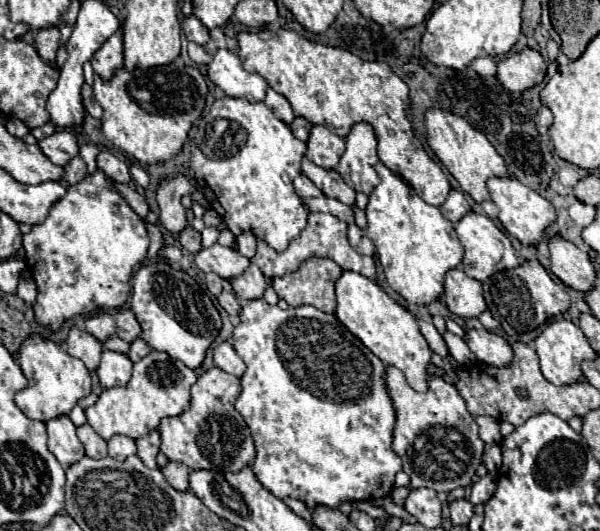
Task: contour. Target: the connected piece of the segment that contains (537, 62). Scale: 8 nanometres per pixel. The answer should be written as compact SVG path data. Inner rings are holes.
M523 49L497 65L497 79L511 93L523 93L535 85L539 85L545 77L547 65L539 51Z

